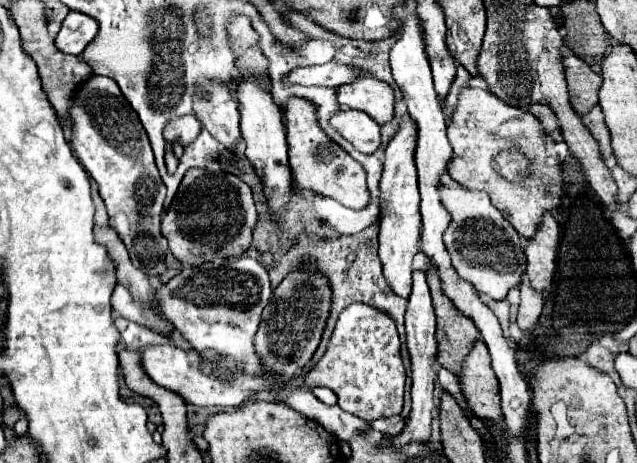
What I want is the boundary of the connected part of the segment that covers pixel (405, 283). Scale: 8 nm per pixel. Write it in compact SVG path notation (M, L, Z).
M403 115L403 123L397 135L383 151L383 175L381 175L381 231L379 231L379 259L383 263L383 273L391 289L407 299L411 291L411 263L417 253L417 237L421 229L419 215L419 189L417 189L417 171L415 171L415 125Z

